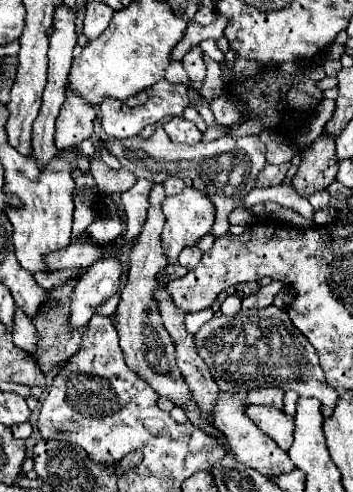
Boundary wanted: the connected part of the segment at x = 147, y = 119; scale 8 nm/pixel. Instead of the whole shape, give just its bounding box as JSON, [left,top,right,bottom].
[100,79,200,139]

